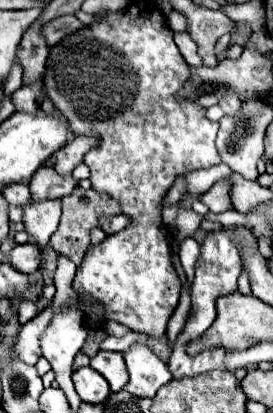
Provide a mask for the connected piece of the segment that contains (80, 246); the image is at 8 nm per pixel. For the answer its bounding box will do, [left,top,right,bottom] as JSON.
[51,186,121,264]

